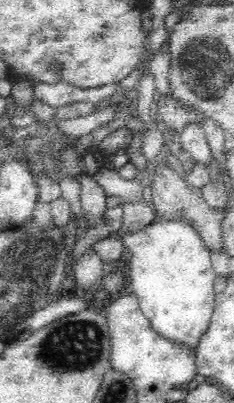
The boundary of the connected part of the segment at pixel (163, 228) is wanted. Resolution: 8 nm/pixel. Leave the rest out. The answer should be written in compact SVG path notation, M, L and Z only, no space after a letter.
M163 215L156 222L121 238L128 250L130 288L138 297L143 315L160 335L196 348L200 335L208 328L217 295L211 252L200 233L182 215Z

